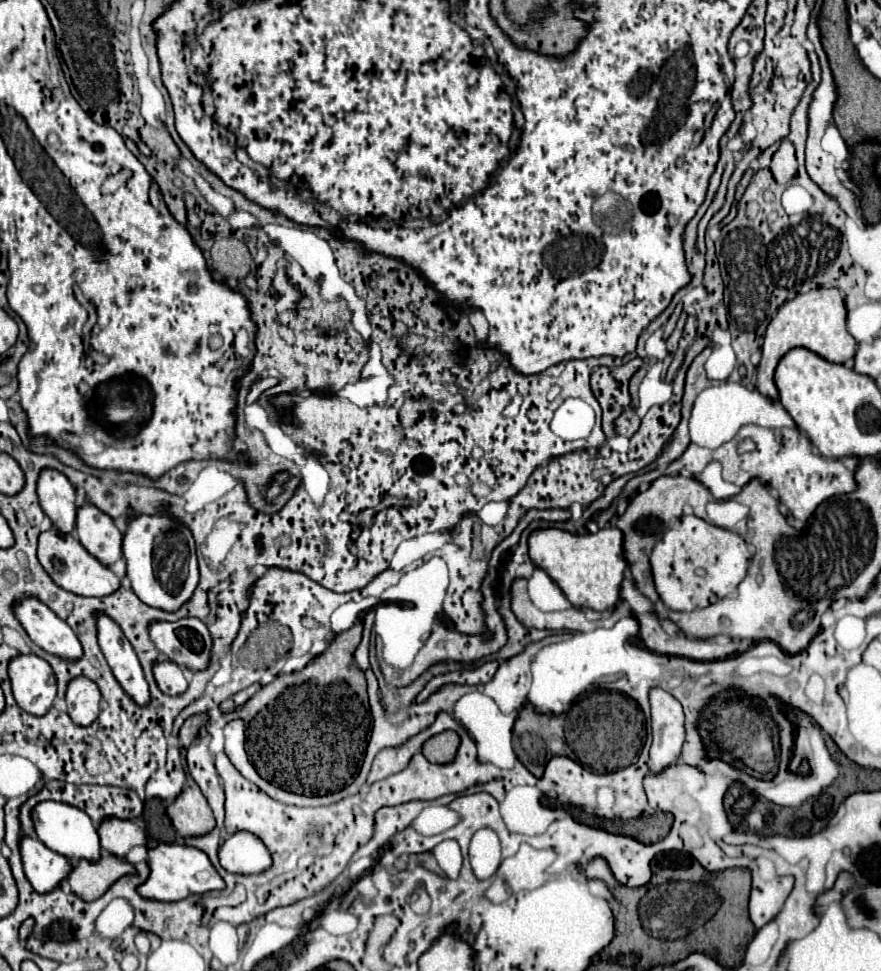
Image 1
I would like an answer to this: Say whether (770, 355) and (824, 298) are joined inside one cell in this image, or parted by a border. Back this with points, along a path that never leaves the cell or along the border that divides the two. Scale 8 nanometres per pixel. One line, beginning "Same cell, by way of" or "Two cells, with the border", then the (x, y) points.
Same cell, by way of (800, 323)

